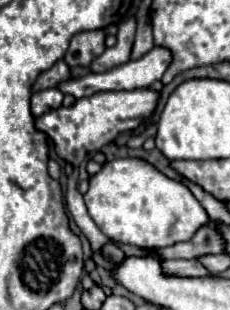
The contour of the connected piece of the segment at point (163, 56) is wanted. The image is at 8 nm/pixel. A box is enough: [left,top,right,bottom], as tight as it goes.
[58,46,172,98]

